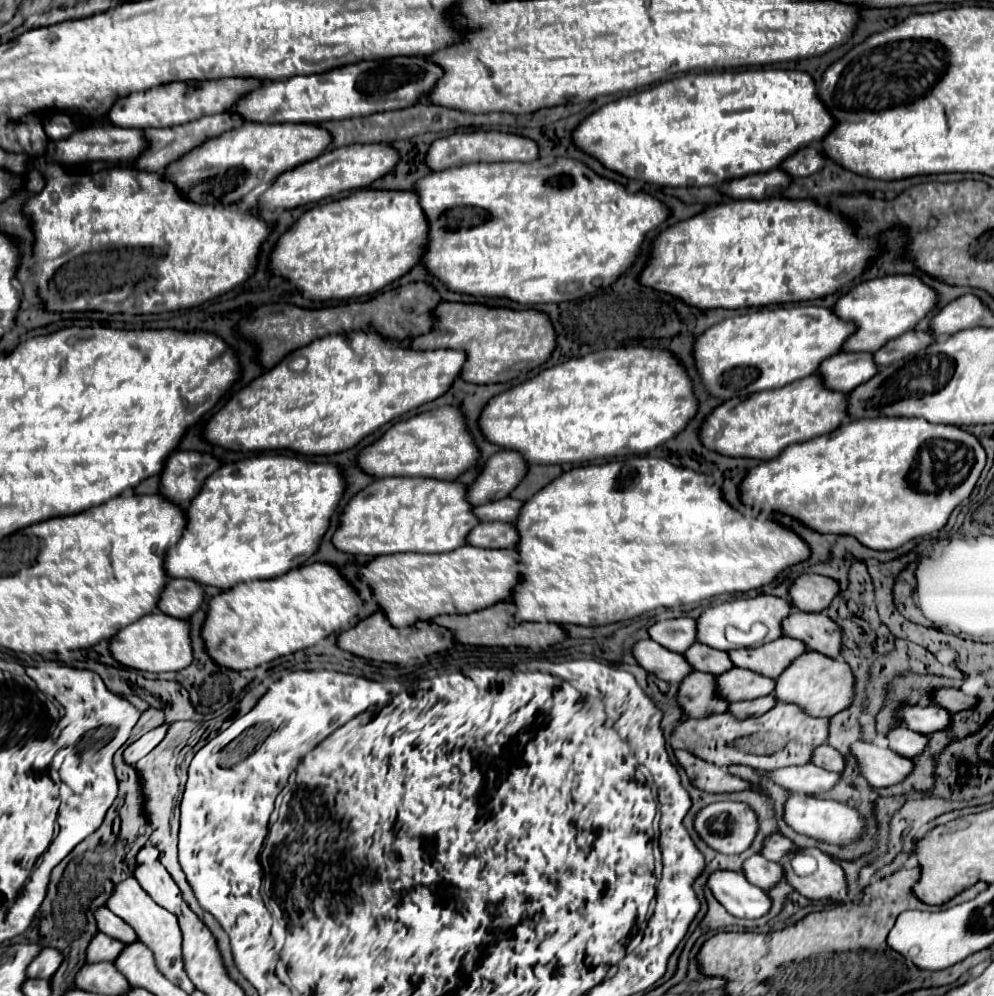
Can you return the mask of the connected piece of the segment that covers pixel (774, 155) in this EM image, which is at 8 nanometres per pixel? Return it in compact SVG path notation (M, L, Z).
M743 70L743 72L687 72L681 74L677 78L671 78L663 84L657 84L649 90L641 90L635 92L631 96L619 98L615 102L605 104L603 108L599 108L597 112L593 112L589 118L583 120L583 124L577 126L577 130L573 132L573 140L575 144L589 152L591 156L595 156L597 160L601 160L601 164L613 172L623 174L629 180L641 180L645 184L655 184L661 188L677 188L677 186L721 186L723 180L733 180L733 178L741 178L747 174L757 174L757 172L769 172L775 166L779 166L783 162L783 158L789 158L791 154L795 154L795 150L799 150L799 146L809 146L813 142L821 142L829 132L831 126L835 126L835 118L831 118L831 114L827 114L827 106L823 106L823 102L819 102L819 94L817 94L817 86L813 82L813 78L807 72L801 70Z

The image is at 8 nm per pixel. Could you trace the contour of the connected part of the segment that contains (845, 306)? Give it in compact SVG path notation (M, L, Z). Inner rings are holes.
M893 274L857 284L833 306L835 314L839 314L845 320L857 322L857 332L845 342L843 350L877 352L889 340L895 340L905 332L913 330L923 318L927 318L929 312L937 308L937 302L937 290L929 288L917 274Z

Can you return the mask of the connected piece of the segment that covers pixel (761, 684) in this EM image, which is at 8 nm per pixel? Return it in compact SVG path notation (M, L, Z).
M731 668L729 672L717 676L717 688L729 702L755 700L775 690L775 678L763 678L763 674L751 674L751 670Z

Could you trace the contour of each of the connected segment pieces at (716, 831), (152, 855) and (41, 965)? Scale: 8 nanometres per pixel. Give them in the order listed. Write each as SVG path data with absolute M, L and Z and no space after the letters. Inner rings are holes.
M717 802L697 814L695 830L717 852L741 854L753 844L759 818L743 802Z
M151 844L143 846L143 848L139 850L139 854L137 854L137 862L139 862L139 864L143 864L143 862L153 862L153 860L157 860L157 858L159 858L159 850L155 850L155 846L151 846Z
M43 948L43 952L31 962L27 976L29 978L51 978L55 970L63 964L63 954L59 954L57 948Z

